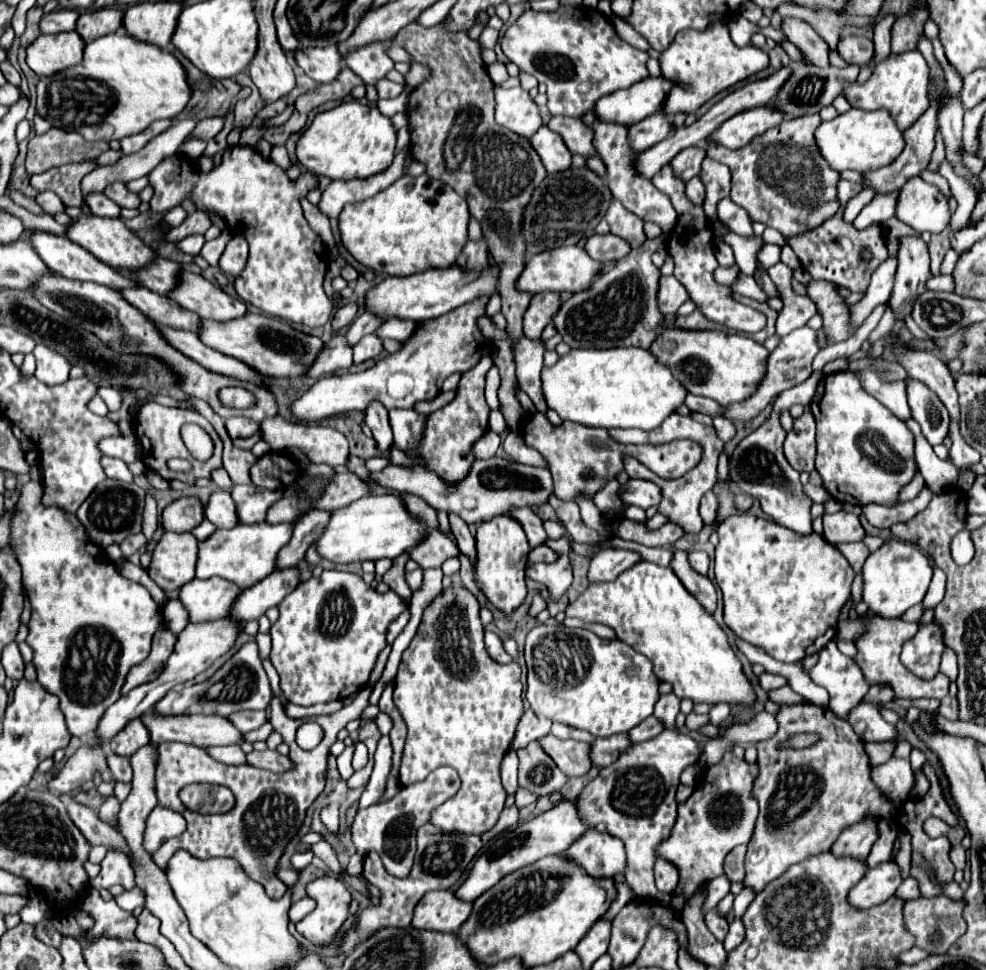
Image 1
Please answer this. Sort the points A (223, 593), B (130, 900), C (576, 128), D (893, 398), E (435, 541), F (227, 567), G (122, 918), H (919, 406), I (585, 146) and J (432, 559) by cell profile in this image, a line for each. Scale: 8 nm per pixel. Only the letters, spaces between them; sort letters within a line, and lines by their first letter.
A
B
C I
D
E J
F
G
H

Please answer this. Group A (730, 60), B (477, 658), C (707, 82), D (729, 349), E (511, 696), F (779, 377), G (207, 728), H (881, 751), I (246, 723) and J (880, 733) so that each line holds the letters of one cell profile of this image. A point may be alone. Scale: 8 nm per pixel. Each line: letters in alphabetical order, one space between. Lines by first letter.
A C
B E
D
F
G
H
I
J

